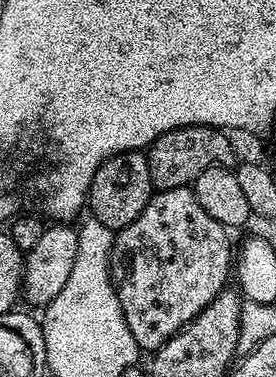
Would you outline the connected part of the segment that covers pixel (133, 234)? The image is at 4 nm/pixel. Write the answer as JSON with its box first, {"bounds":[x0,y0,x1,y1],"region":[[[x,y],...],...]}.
{"bounds":[113,187,235,349],"region":[[[192,187],[160,189],[149,199],[143,214],[114,235],[113,283],[138,349],[163,347],[220,292],[226,291],[235,260],[229,236],[230,229],[215,222],[199,206]]]}

